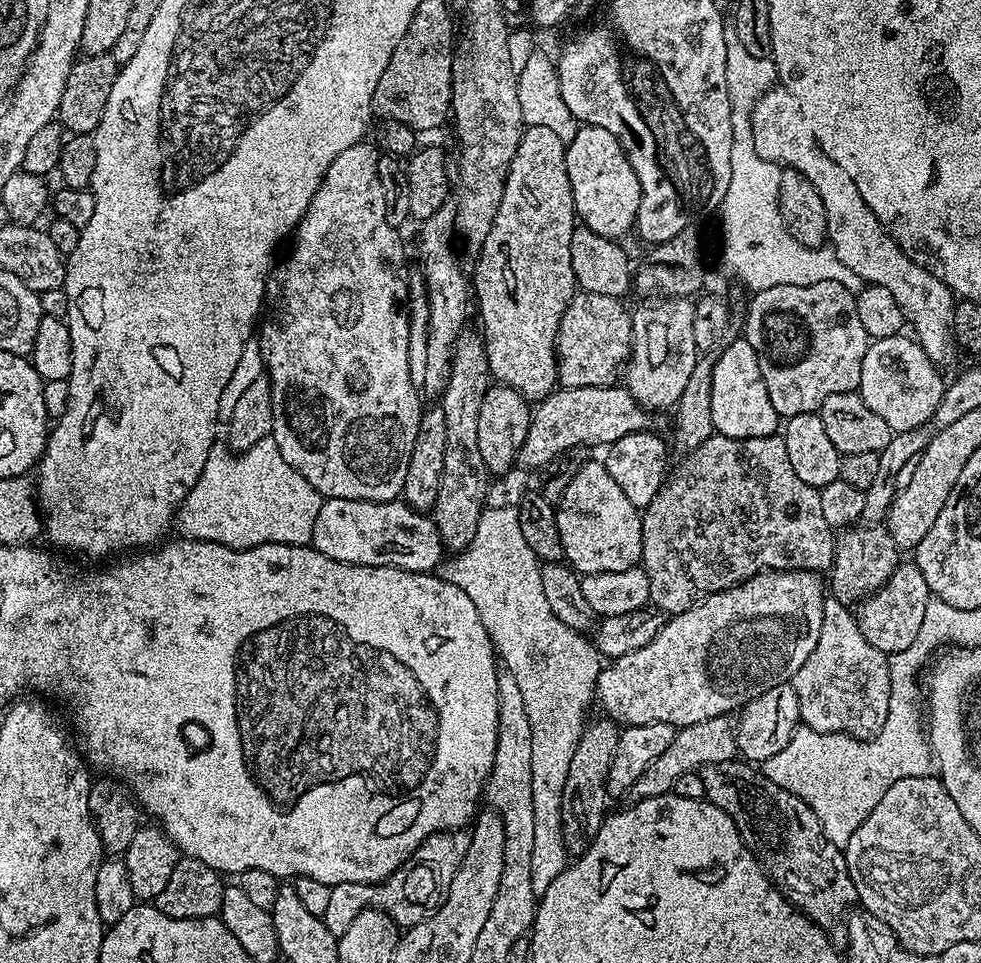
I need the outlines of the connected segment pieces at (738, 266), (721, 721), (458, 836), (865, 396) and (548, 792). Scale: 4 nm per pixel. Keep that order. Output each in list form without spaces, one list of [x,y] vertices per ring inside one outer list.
[[[725,31],[726,46],[726,86],[730,90],[730,126],[732,127],[732,141],[730,142],[730,186],[726,186],[726,194],[718,205],[720,211],[720,240],[724,245],[720,248],[720,260],[723,271],[729,277],[737,276],[746,287],[752,288],[753,293],[770,290],[770,286],[810,286],[814,282],[833,280],[853,294],[860,291],[862,282],[854,270],[846,270],[842,262],[836,257],[831,247],[807,248],[799,244],[795,238],[784,229],[780,217],[780,203],[778,203],[778,182],[782,171],[779,164],[766,162],[760,156],[760,149],[754,138],[752,129],[752,110],[756,103],[768,93],[777,83],[776,63],[770,58],[757,58],[755,54],[746,54],[746,46],[736,40],[735,31]]]
[[[727,715],[706,718],[706,722],[694,722],[677,731],[674,742],[670,742],[669,748],[643,772],[638,782],[634,782],[631,795],[636,800],[669,795],[674,782],[678,782],[682,774],[699,772],[708,764],[721,764],[727,760],[737,759],[737,756],[736,730],[733,721]]]
[[[445,830],[436,832],[423,840],[414,850],[414,854],[388,877],[383,884],[355,884],[342,882],[333,884],[330,890],[330,903],[326,914],[322,917],[326,930],[339,938],[346,934],[346,926],[362,914],[367,908],[378,908],[386,913],[401,929],[413,928],[430,918],[444,904],[446,894],[450,890],[450,882],[454,882],[454,874],[462,866],[462,858],[466,858],[466,850],[470,846],[470,835],[464,830]]]
[[[911,335],[872,340],[866,350],[866,358],[862,358],[858,391],[866,406],[870,406],[874,414],[879,414],[893,433],[913,430],[926,423],[940,404],[946,387],[946,380],[940,377],[940,371]]]
[[[485,507],[470,546],[443,559],[434,569],[436,576],[469,595],[501,663],[514,674],[525,703],[531,730],[534,813],[530,880],[538,898],[570,862],[562,834],[562,791],[574,750],[586,727],[585,711],[593,705],[598,674],[603,668],[595,643],[566,626],[552,611],[543,592],[540,565],[522,535],[519,509]]]

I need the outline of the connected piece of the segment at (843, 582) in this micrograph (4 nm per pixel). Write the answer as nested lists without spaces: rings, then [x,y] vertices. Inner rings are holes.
[[[853,526],[836,536],[836,555],[832,558],[830,575],[831,599],[849,606],[859,605],[883,586],[902,563],[902,549],[884,526]]]

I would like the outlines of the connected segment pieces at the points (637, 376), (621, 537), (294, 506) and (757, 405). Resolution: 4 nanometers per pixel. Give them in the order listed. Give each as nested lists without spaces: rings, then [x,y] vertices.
[[[686,296],[656,298],[641,304],[644,305],[632,312],[632,354],[626,365],[626,387],[645,409],[671,409],[682,398],[698,359],[692,333],[696,305]]]
[[[590,458],[574,474],[556,508],[558,534],[562,538],[564,560],[577,573],[598,574],[635,568],[641,563],[642,512],[626,498],[626,493],[599,459]]]
[[[270,438],[237,452],[214,446],[198,482],[181,502],[174,524],[187,539],[218,542],[227,548],[308,544],[324,501],[325,497],[282,458],[282,450]]]
[[[737,338],[733,344],[725,343],[716,356],[716,366],[712,371],[710,410],[713,429],[726,438],[745,440],[777,435],[782,417],[770,403],[770,394],[766,394],[766,382],[762,378],[758,354],[748,340]]]

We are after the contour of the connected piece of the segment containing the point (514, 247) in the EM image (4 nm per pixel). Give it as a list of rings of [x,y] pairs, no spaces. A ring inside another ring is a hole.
[[[530,125],[525,127],[522,138],[518,142],[518,150],[514,150],[514,158],[510,162],[510,170],[506,178],[506,190],[502,190],[502,203],[498,205],[498,214],[494,214],[494,222],[490,226],[490,235],[486,242],[482,242],[482,250],[479,256],[475,257],[476,276],[474,272],[474,300],[480,303],[480,320],[484,323],[482,335],[486,346],[486,358],[488,359],[488,371],[493,381],[499,382],[518,390],[524,399],[529,402],[539,402],[558,387],[556,375],[556,335],[558,326],[562,322],[562,314],[566,306],[572,301],[578,289],[574,278],[574,266],[570,262],[570,238],[573,228],[577,227],[578,217],[574,206],[574,194],[570,190],[570,174],[566,174],[566,144],[558,138],[554,131],[547,126]]]

